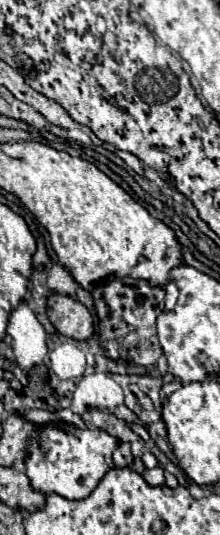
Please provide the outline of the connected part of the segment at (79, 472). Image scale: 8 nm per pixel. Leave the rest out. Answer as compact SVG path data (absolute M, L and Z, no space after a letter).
M40 426L28 444L26 476L34 490L44 494L60 494L68 500L82 500L98 486L102 476L114 468L112 452L118 448L120 440L104 434L104 430L86 430L86 438L76 438L62 432L58 426Z

